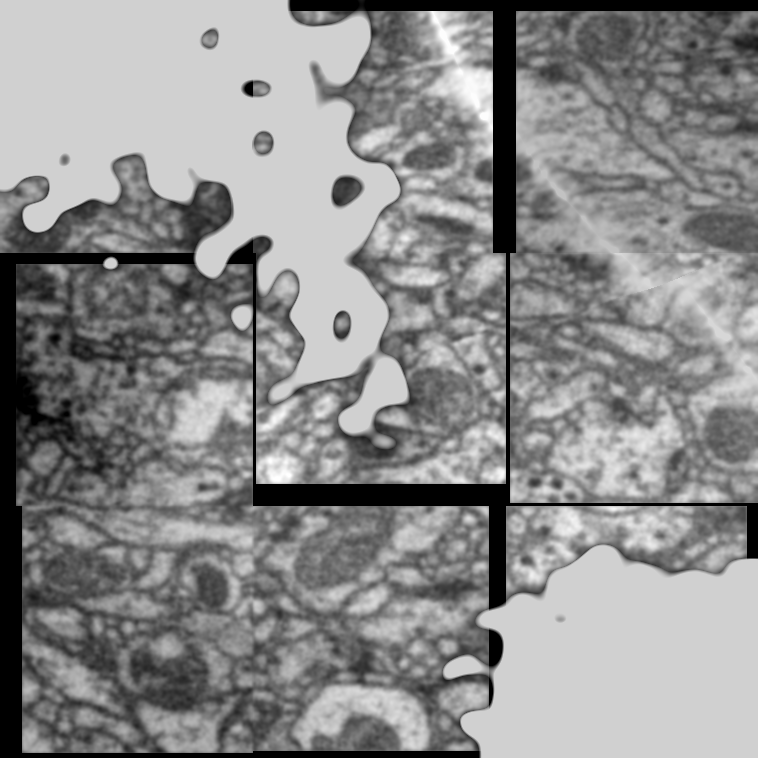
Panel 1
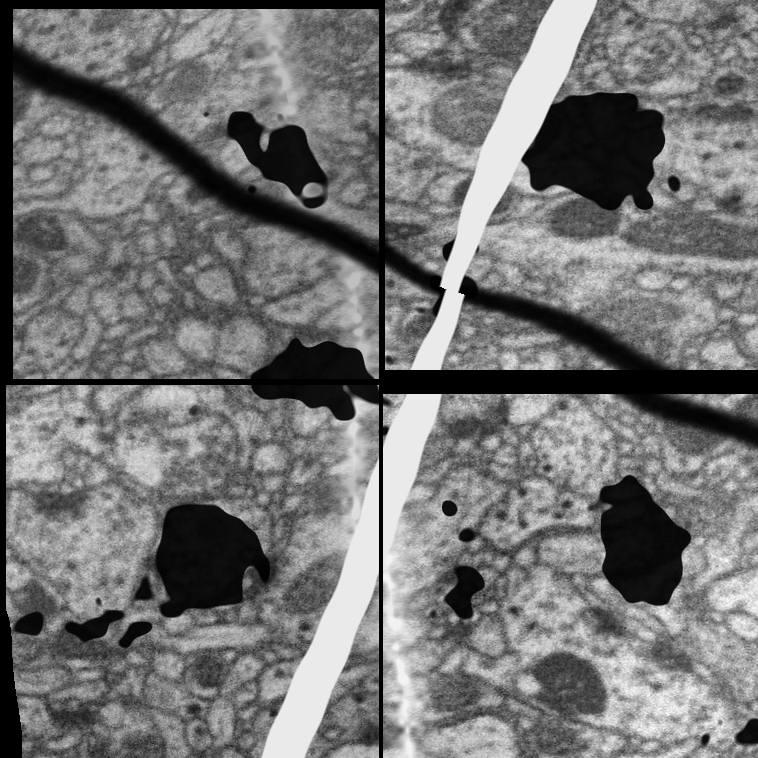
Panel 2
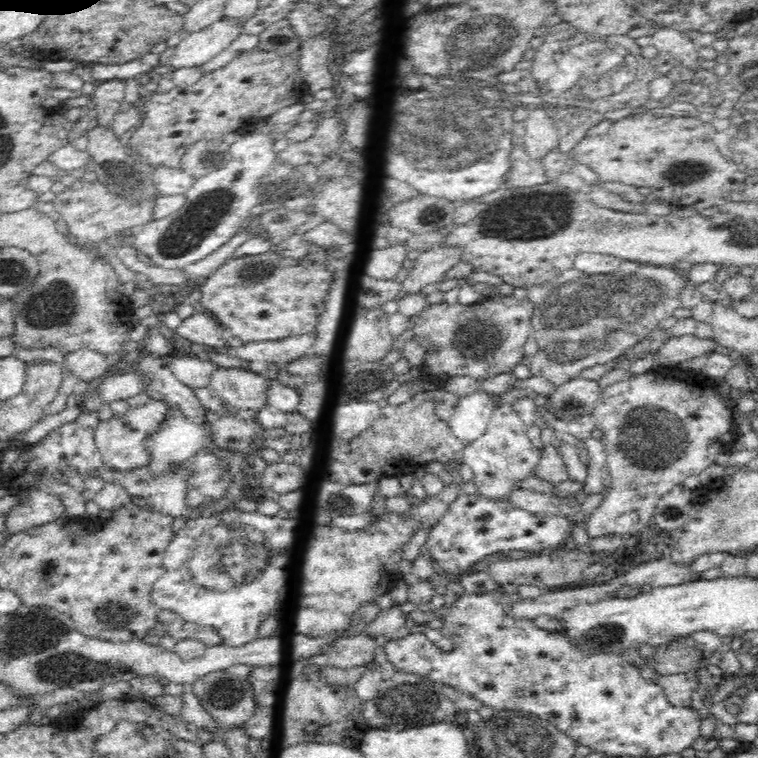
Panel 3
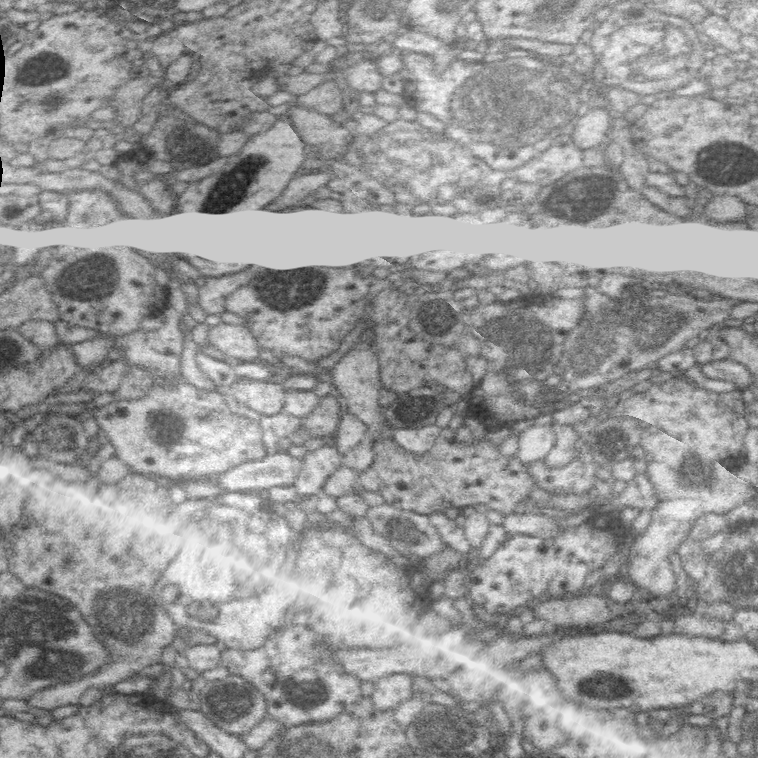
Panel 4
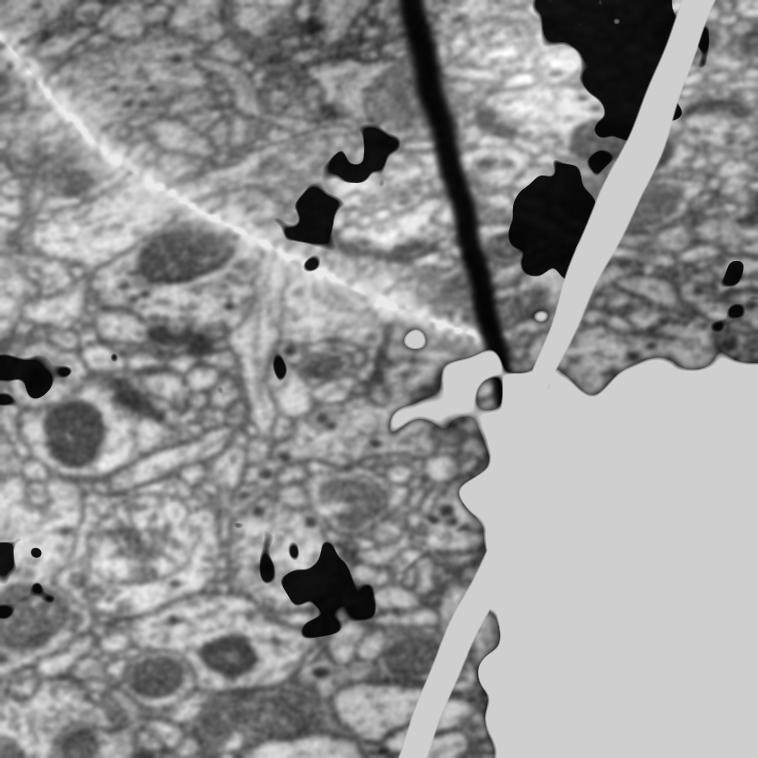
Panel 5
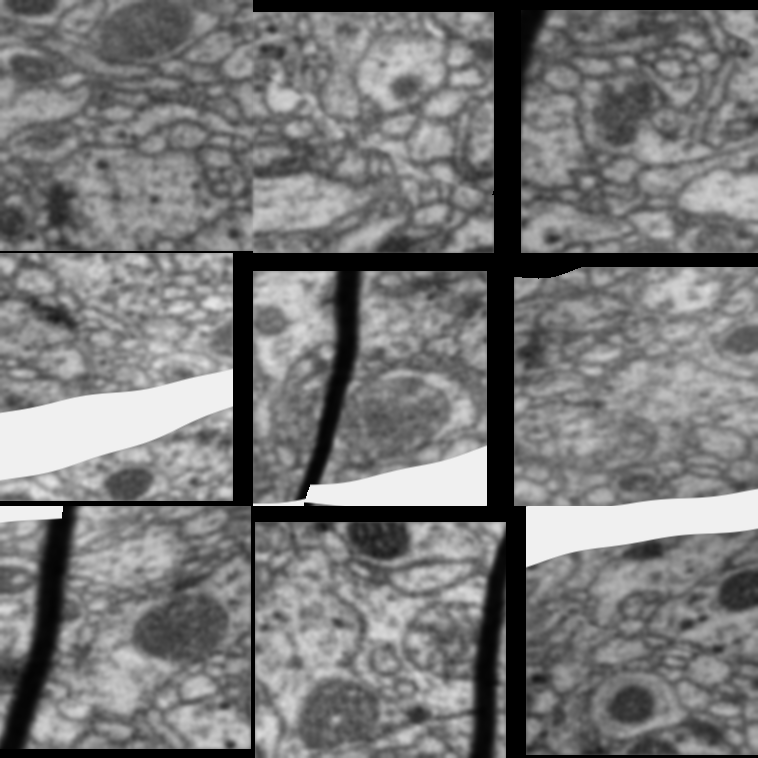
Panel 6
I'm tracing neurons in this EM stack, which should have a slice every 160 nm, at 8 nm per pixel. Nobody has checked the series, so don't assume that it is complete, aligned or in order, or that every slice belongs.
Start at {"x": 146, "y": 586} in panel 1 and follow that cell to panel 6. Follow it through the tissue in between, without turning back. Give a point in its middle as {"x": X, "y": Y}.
{"x": 295, "y": 638}

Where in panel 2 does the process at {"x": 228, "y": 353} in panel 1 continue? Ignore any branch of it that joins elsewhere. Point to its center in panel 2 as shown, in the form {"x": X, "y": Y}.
{"x": 161, "y": 358}

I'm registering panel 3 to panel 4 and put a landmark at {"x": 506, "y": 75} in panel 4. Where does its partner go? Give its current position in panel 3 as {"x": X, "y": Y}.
{"x": 437, "y": 100}

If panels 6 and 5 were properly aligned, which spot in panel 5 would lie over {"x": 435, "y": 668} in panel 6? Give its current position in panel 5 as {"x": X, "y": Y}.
{"x": 122, "y": 567}

